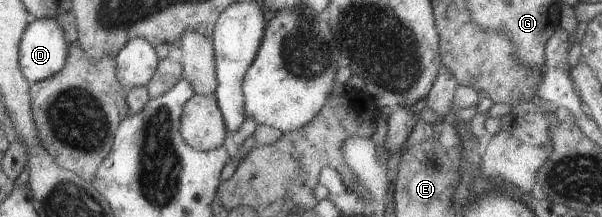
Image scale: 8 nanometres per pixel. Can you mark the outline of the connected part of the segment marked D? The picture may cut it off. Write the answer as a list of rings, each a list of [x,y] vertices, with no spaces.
[[[56,17],[34,19],[19,42],[18,63],[28,82],[50,78],[64,65],[69,44]]]

